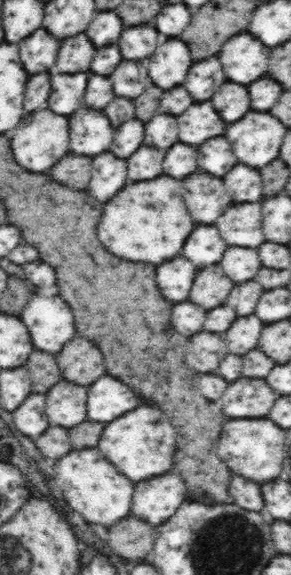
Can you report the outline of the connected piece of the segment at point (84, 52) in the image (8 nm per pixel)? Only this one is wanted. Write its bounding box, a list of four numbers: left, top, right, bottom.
[51,34,95,74]

